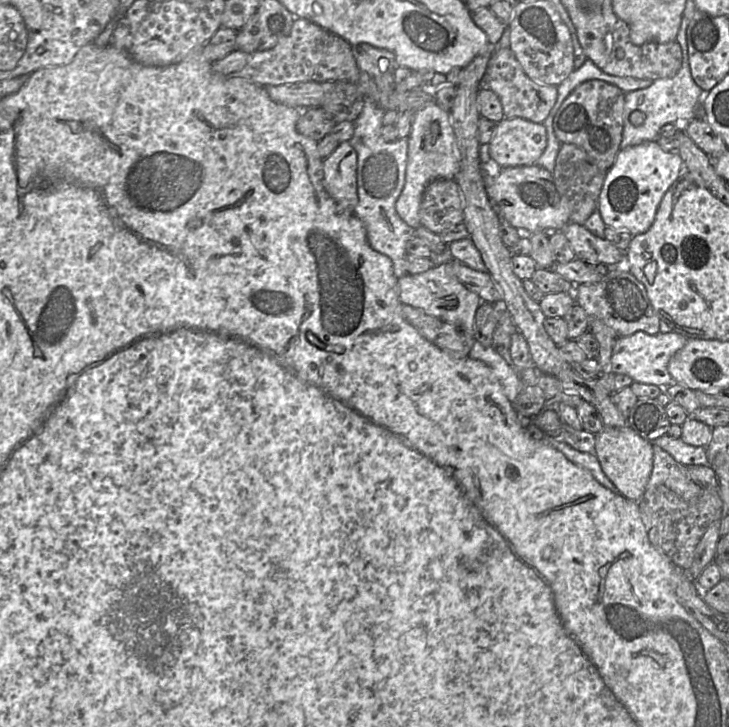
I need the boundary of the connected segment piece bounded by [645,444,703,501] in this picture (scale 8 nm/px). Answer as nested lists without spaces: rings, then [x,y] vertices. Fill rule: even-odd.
[[[656,444],[653,446],[653,468],[645,492],[664,485],[685,501],[694,501],[702,493],[703,487],[688,475],[686,466],[675,461]]]

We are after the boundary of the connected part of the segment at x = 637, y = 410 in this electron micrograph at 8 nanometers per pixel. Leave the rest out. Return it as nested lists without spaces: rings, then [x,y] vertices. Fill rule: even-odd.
[[[639,398],[631,409],[627,425],[650,442],[666,435],[672,424],[656,399]]]

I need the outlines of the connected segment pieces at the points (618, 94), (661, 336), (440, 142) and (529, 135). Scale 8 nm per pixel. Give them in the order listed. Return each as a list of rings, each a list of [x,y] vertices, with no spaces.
[[[598,79],[578,85],[558,109],[553,129],[560,143],[574,144],[582,148],[602,171],[608,171],[620,151],[623,131],[625,93],[617,86]]]
[[[639,331],[629,336],[618,337],[612,350],[612,373],[623,374],[629,376],[634,382],[658,387],[677,384],[668,371],[668,363],[672,356],[685,346],[687,339],[675,331],[658,332],[655,335]]]
[[[436,102],[417,110],[408,136],[405,185],[395,204],[400,218],[414,229],[421,226],[419,210],[426,187],[436,179],[455,179],[459,167],[459,151],[449,112]]]
[[[504,117],[488,144],[495,169],[534,165],[546,148],[546,128],[543,123]]]

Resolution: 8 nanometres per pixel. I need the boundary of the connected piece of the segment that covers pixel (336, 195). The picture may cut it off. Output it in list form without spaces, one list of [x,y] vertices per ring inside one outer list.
[[[349,141],[342,142],[323,160],[323,184],[328,195],[342,208],[354,211],[358,203],[357,152]]]

